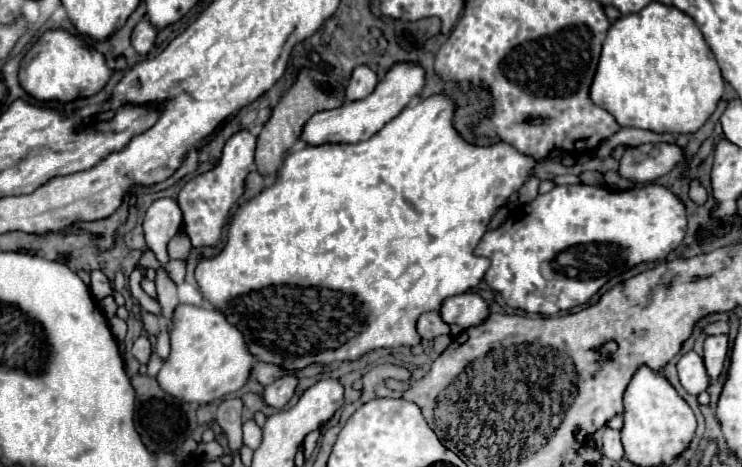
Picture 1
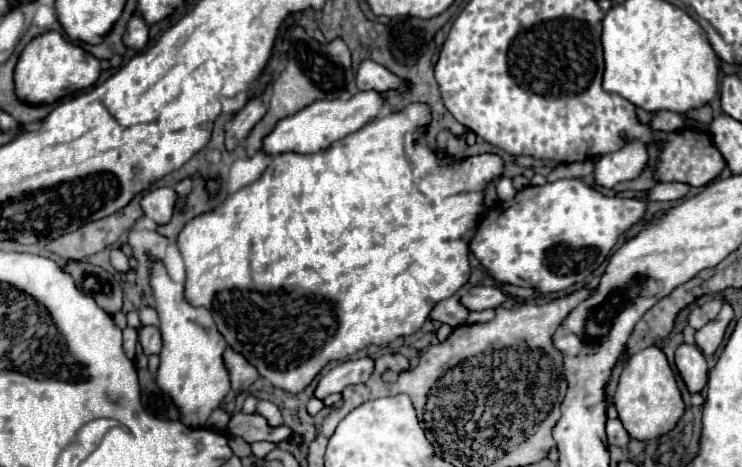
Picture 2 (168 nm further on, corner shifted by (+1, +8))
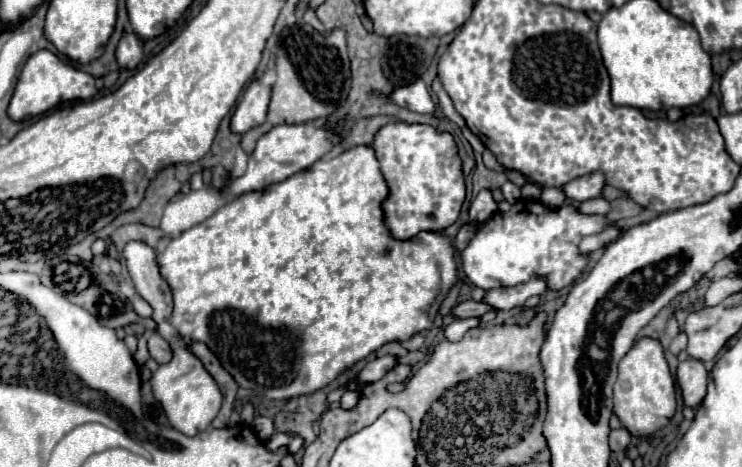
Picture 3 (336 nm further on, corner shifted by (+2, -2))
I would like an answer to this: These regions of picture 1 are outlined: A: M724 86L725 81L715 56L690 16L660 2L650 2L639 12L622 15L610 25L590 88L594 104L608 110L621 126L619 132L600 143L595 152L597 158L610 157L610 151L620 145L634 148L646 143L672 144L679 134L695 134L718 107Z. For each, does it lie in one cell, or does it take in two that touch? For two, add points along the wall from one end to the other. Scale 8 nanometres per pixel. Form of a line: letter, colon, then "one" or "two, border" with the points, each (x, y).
A: two, border (621, 127), (640, 127), (653, 131), (666, 131), (676, 135)

